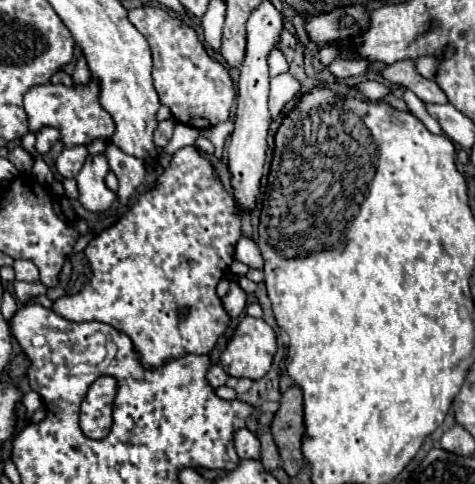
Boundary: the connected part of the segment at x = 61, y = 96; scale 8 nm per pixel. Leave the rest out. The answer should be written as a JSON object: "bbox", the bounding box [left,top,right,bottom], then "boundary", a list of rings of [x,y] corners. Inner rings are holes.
{"bbox":[23,81,115,147],"boundary":[[[91,81],[85,87],[65,87],[65,85],[51,85],[51,83],[31,87],[23,97],[23,107],[29,117],[29,129],[39,131],[45,125],[57,127],[63,133],[65,147],[89,145],[97,137],[109,141],[115,131],[115,123],[111,115],[101,109],[97,95],[99,95],[99,87],[95,81]]]}

